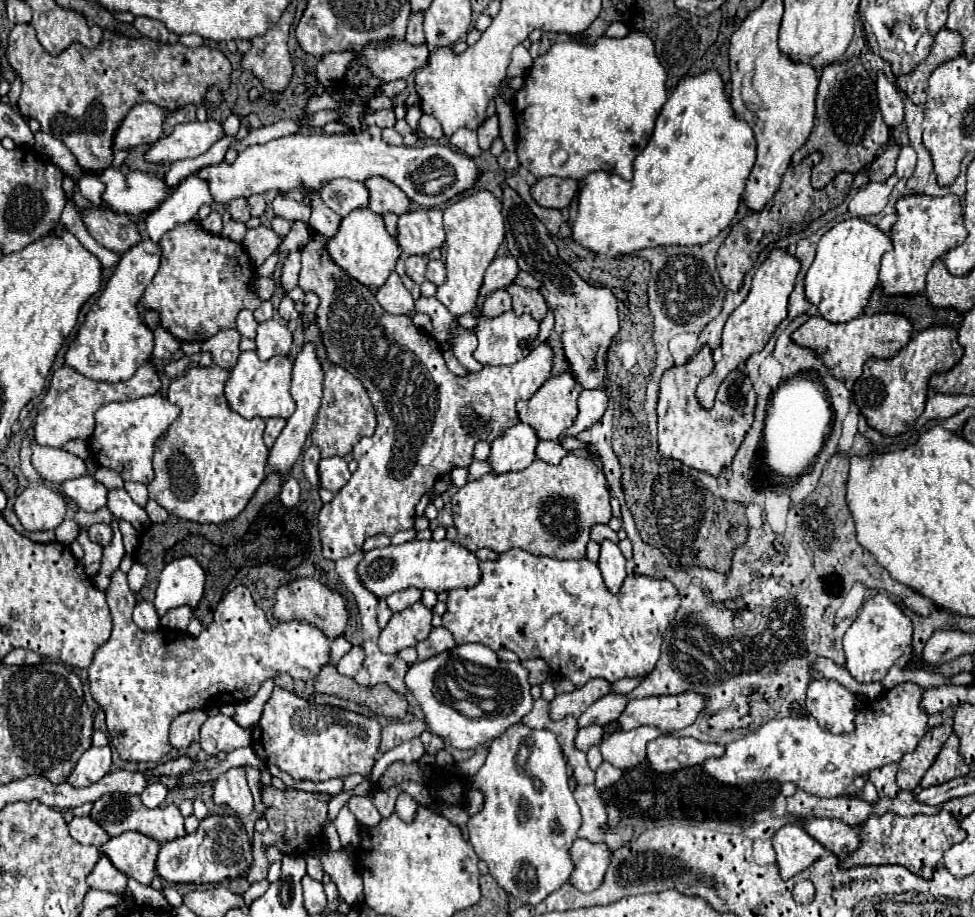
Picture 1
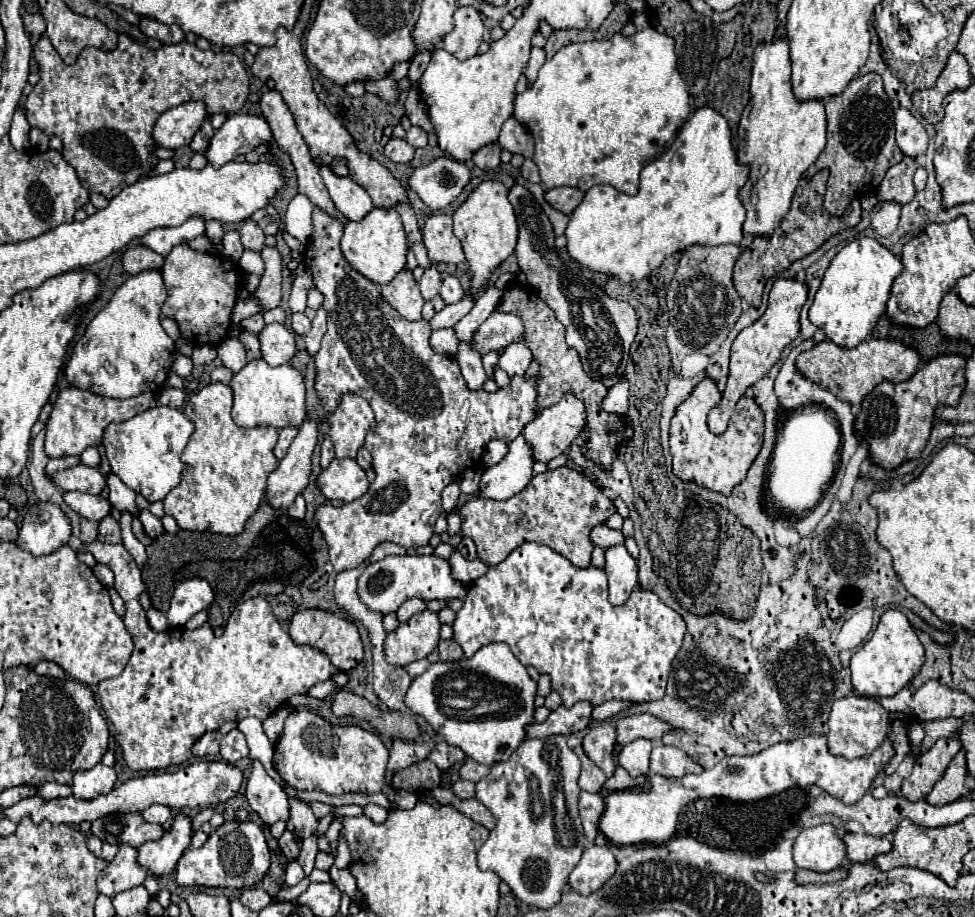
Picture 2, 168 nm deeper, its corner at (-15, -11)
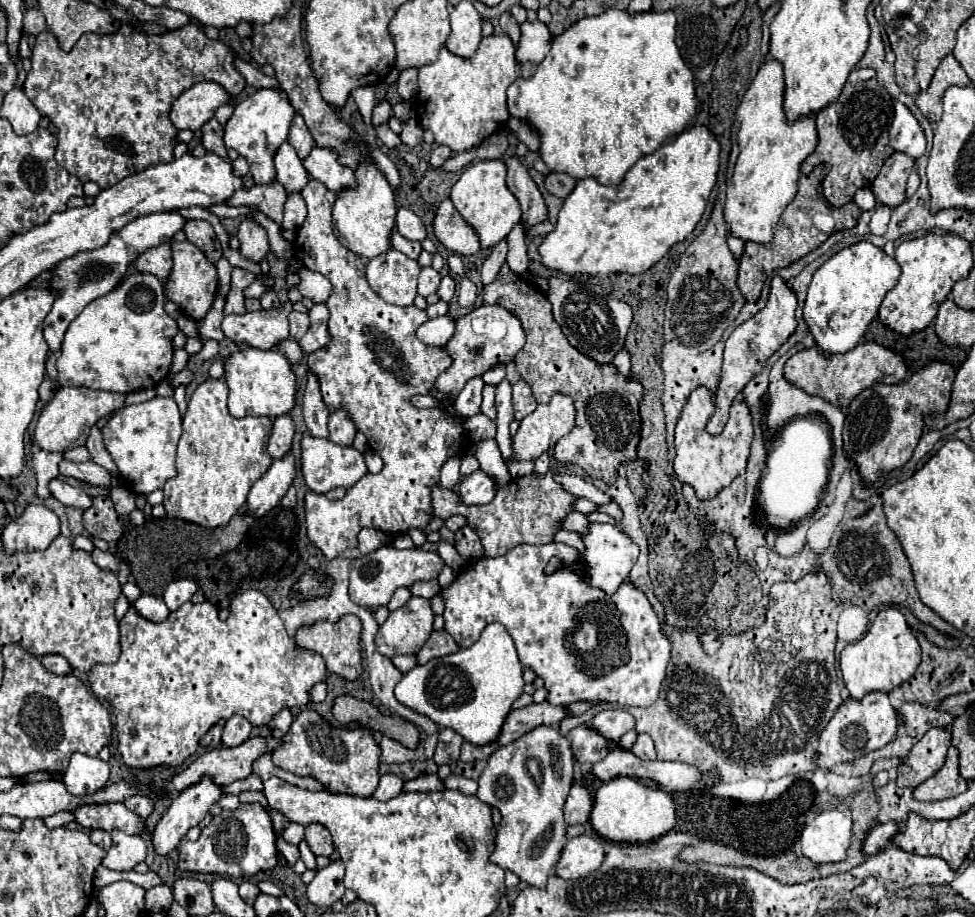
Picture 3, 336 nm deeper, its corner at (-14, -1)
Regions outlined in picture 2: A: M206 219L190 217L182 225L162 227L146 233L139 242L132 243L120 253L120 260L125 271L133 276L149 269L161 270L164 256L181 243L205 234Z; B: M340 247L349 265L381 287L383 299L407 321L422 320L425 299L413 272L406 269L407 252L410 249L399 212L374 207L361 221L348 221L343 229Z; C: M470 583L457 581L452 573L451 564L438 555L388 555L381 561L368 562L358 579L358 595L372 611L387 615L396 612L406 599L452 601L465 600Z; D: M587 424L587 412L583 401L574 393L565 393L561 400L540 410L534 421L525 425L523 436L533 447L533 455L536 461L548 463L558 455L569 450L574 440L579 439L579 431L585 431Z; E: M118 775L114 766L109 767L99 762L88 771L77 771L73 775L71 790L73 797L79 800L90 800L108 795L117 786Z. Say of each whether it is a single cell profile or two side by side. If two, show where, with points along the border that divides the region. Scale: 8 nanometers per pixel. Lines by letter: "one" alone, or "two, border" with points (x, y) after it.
A: two, border (137, 242), (152, 248), (163, 256)
B: two, border (405, 269), (403, 268), (387, 284), (381, 287)
C: one
D: one
E: one

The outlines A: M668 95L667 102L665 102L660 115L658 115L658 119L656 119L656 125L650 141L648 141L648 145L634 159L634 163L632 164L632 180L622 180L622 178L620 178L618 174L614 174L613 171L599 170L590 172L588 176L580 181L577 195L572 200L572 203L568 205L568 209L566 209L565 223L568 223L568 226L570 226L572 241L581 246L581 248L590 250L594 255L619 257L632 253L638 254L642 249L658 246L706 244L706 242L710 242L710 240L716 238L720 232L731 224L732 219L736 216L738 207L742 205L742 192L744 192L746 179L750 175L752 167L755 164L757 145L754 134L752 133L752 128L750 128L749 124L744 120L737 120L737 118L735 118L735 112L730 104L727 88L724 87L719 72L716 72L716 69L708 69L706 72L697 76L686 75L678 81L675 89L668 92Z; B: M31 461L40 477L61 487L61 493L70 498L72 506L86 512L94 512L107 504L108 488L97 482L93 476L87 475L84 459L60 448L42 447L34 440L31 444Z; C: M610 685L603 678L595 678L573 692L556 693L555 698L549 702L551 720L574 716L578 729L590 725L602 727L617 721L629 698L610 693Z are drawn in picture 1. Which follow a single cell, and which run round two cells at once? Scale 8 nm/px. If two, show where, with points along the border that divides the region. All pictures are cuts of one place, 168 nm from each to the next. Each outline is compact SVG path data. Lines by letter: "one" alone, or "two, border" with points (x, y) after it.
A: one
B: two, border (86, 475), (71, 477), (60, 486)
C: two, border (609, 693), (596, 699), (577, 719)

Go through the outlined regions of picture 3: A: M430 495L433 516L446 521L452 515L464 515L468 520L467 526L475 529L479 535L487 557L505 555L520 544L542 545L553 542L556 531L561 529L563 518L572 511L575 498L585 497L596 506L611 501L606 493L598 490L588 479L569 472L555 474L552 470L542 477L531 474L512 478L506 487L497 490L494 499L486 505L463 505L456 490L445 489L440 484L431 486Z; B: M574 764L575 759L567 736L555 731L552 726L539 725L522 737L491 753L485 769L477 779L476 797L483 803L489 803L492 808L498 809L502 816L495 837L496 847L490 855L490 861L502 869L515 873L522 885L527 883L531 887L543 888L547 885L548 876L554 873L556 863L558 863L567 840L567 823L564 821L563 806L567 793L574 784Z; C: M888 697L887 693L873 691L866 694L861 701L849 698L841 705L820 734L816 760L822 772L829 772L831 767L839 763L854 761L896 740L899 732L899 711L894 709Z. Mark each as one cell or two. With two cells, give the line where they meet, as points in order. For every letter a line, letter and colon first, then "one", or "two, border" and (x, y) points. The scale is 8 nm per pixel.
A: two, border (555, 474), (552, 478), (575, 497)
B: one
C: one

